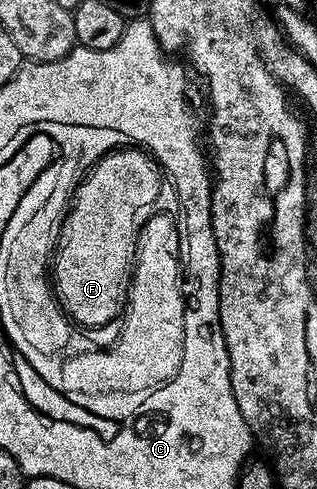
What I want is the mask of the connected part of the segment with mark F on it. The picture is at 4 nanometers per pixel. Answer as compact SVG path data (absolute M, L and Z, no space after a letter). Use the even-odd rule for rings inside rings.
M127 146L107 154L95 169L92 167L82 177L76 187L53 253L53 291L59 306L75 324L87 330L102 329L107 326L102 324L109 323L114 316L116 319L122 313L127 302L127 290L131 286L131 270L136 263L135 248L140 247L139 231L153 214L154 208L151 207L159 196L161 172L146 151Z

